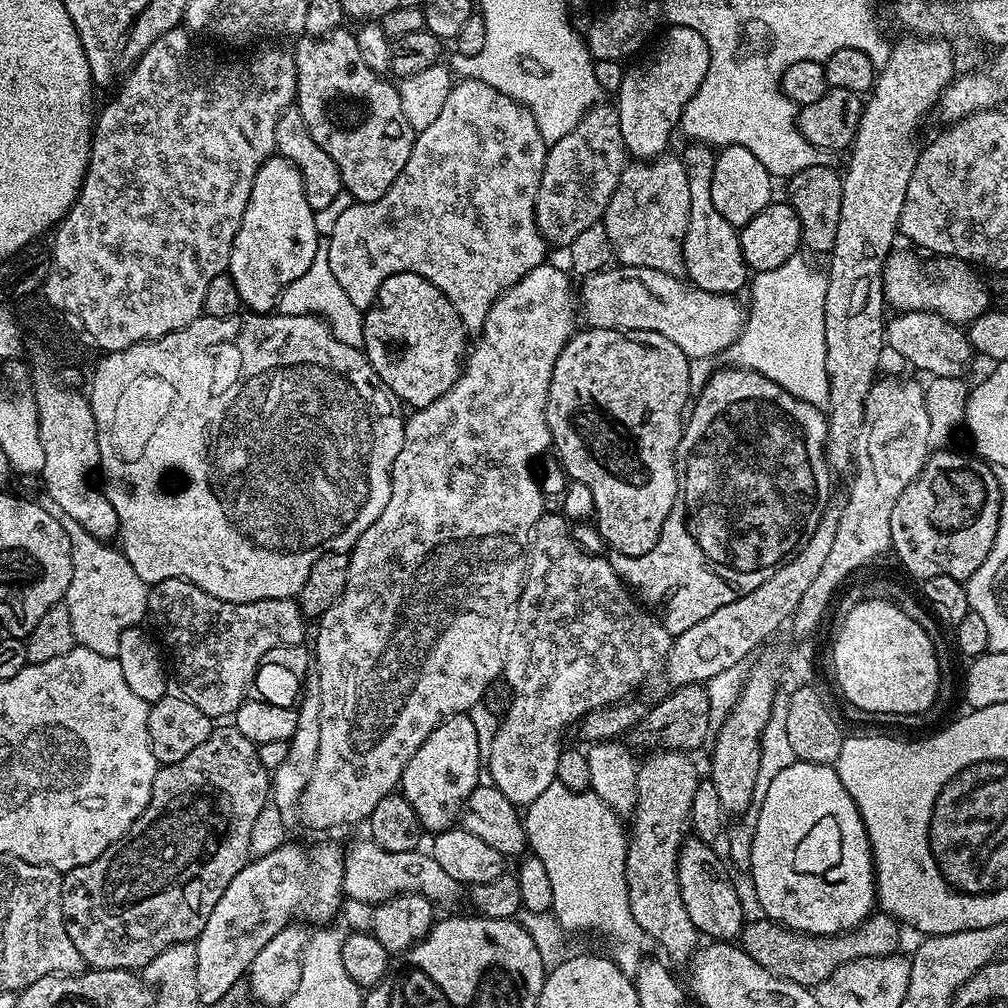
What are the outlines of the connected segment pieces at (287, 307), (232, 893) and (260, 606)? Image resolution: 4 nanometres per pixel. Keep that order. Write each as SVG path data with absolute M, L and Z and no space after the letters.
M320 243L314 254L314 262L310 262L310 270L299 278L294 278L286 290L282 290L278 312L281 316L319 316L328 323L328 329L338 338L338 342L346 342L346 346L363 349L364 346L364 312L350 297L343 292L338 278L334 278L334 270L330 270L327 243Z
M285 842L280 848L265 856L249 859L248 865L234 878L230 878L230 886L222 890L222 898L218 898L218 906L210 910L210 918L206 918L206 926L194 943L198 954L198 994L205 1001L222 997L230 986L245 979L249 966L254 962L258 950L278 934L303 908L328 908L342 892L344 872L344 852L332 844L316 844L309 852L303 852L296 844Z
M166 578L149 587L147 619L150 624L152 620L153 626L156 627L155 635L170 661L171 675L172 672L176 675L176 684L180 687L177 688L179 695L194 702L194 706L198 706L202 714L213 718L231 717L235 714L238 706L244 703L249 695L250 685L256 678L256 668L267 652L275 648L300 646L305 643L306 617L295 599L270 598L258 602L231 604L206 594L206 590L182 578Z

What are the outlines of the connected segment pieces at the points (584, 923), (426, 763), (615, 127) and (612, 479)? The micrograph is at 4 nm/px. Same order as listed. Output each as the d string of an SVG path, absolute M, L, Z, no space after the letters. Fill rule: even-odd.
M586 790L586 798L580 798L580 816L570 816L570 820L566 820L566 824L554 824L554 826L548 826L552 830L527 830L525 831L527 843L530 845L531 853L537 856L542 862L544 869L548 875L552 889L552 907L551 913L555 916L557 921L562 925L565 931L571 932L571 930L590 930L592 932L598 932L600 935L606 937L606 942L609 946L607 953L609 957L619 966L624 974L630 977L635 977L637 974L638 966L641 964L644 957L647 955L646 950L651 949L652 943L645 931L638 926L634 920L633 915L630 914L629 904L629 891L626 890L625 880L625 850L627 848L627 837L624 828L618 824L618 818L615 813L597 798L590 790Z
M468 714L448 716L436 729L418 746L418 750L406 762L406 770L400 775L399 791L403 793L406 801L414 808L421 829L425 833L435 834L446 828L453 827L457 823L460 809L468 795L475 790L482 780L482 741L479 731L474 730L474 723Z
M598 103L582 117L574 130L570 130L570 134L566 134L566 138L558 138L558 142L551 144L546 154L542 178L536 191L536 225L544 235L545 245L567 246L578 238L578 234L582 234L582 230L601 223L625 167L626 151L619 125L619 110L611 103Z
M589 328L577 330L566 342L562 354L558 354L558 362L554 362L554 374L550 374L550 394L546 398L546 422L552 435L551 447L556 448L560 455L560 464L569 472L572 480L582 482L594 494L594 521L600 536L613 548L620 552L621 557L644 556L658 542L662 534L662 526L670 514L670 510L676 501L678 494L678 478L676 477L676 447L682 435L682 429L686 423L686 409L690 404L690 366L686 354L670 342L662 334L654 334L650 330L614 330L613 328Z

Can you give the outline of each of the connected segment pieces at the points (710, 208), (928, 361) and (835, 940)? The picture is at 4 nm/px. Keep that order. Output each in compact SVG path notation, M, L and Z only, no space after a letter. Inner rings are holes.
M693 184L690 186L690 222L686 226L686 238L684 239L683 275L687 277L693 288L725 294L739 293L739 288L743 284L744 288L750 280L750 269L744 263L737 225L726 222L726 218L718 214L718 209L714 206L714 198L710 198L710 186L694 186Z
M900 312L893 320L891 317L886 324L886 344L906 363L913 364L920 372L928 372L929 377L961 378L974 359L967 331L933 312Z
M873 911L871 916L865 918L856 928L848 932L839 932L833 936L807 936L805 932L796 932L793 928L785 928L784 925L774 920L759 918L760 920L749 919L740 930L738 937L739 947L743 948L762 970L770 970L778 978L786 978L790 982L798 982L802 986L815 989L838 968L846 962L854 962L854 958L878 958L879 956L891 956L897 951L900 944L901 925L894 917L887 912Z

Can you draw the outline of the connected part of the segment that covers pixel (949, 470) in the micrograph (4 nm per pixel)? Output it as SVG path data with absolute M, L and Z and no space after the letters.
M933 451L929 455L928 460L924 464L924 469L920 471L920 476L914 482L910 482L910 486L906 486L906 490L902 490L902 494L898 498L898 502L894 502L894 510L890 514L890 534L892 535L891 551L896 552L896 556L900 559L900 564L912 576L917 576L921 581L931 576L949 576L955 580L964 582L969 576L974 574L974 570L978 570L978 566L982 566L982 562L986 558L986 554L990 554L990 550L994 546L994 538L998 522L1000 521L1000 483L996 477L993 467L985 461L977 458L975 455L963 456L960 452L936 452Z

